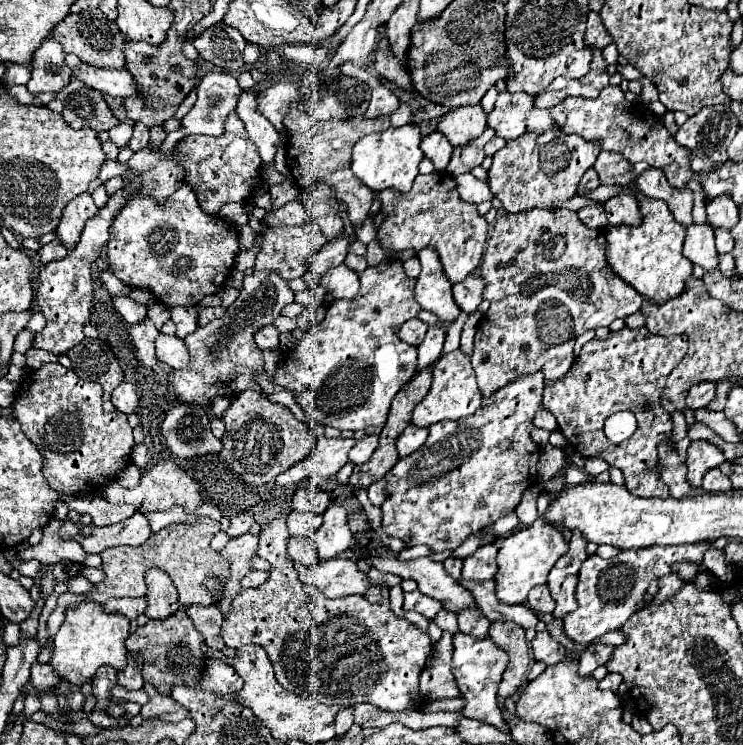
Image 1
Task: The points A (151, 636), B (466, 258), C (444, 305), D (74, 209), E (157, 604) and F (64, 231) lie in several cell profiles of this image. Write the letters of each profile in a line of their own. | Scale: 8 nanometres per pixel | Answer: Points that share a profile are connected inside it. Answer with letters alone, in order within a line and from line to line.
A
B
C
D F
E

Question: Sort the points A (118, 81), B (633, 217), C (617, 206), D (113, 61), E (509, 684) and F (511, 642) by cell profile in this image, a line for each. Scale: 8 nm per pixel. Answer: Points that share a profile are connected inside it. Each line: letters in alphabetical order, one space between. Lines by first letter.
A
B C
D
E F

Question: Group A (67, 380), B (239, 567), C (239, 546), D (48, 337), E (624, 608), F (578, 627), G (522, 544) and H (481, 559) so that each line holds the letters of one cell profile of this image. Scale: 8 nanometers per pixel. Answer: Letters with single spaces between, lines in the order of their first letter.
A
B C
D
E F
G
H

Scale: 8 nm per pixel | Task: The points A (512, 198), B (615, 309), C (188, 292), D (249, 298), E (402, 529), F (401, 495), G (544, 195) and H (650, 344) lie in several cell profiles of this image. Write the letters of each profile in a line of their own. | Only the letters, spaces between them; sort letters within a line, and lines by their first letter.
A G
B
C
D
E F
H

